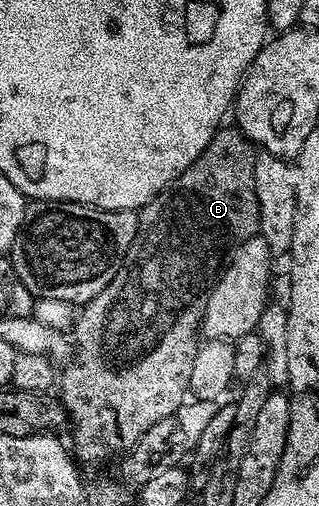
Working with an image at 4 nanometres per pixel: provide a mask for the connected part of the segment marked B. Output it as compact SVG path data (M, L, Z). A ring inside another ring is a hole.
M237 126L219 127L204 153L174 180L172 190L161 191L137 212L136 237L116 277L77 312L72 328L76 344L74 364L60 373L60 407L74 426L72 451L83 464L110 459L113 455L125 456L156 421L171 418L187 401L192 361L200 346L202 314L208 297L234 248L258 234L255 154L250 140Z

